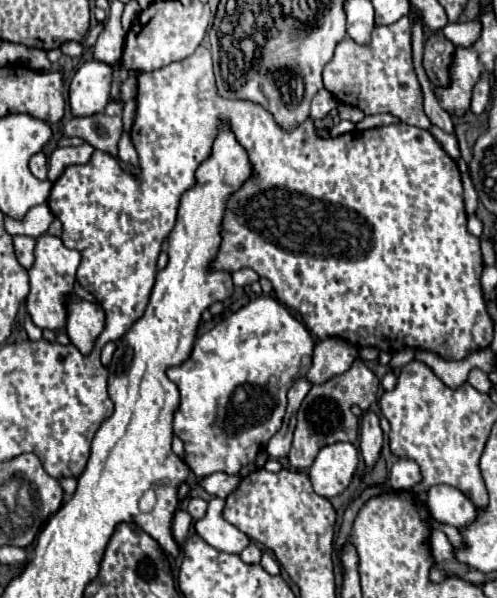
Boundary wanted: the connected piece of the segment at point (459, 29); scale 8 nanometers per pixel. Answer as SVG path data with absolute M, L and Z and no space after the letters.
M470 21L470 23L448 23L442 33L460 47L470 47L480 33L480 23L478 21Z

